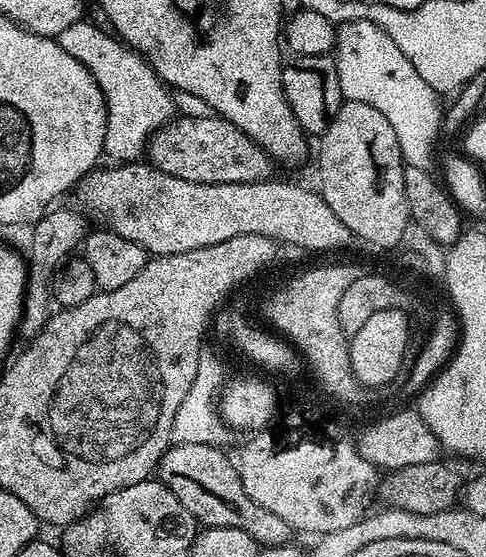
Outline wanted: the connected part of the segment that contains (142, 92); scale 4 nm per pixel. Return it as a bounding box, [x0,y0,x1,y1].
[57,19,176,163]

